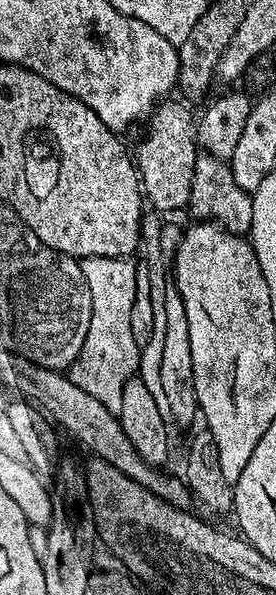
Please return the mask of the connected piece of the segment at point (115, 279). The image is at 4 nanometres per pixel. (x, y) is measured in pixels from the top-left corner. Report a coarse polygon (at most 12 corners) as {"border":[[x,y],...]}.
{"border":[[86,258],[92,297],[68,374],[119,414],[137,374],[131,327],[137,264]]}

